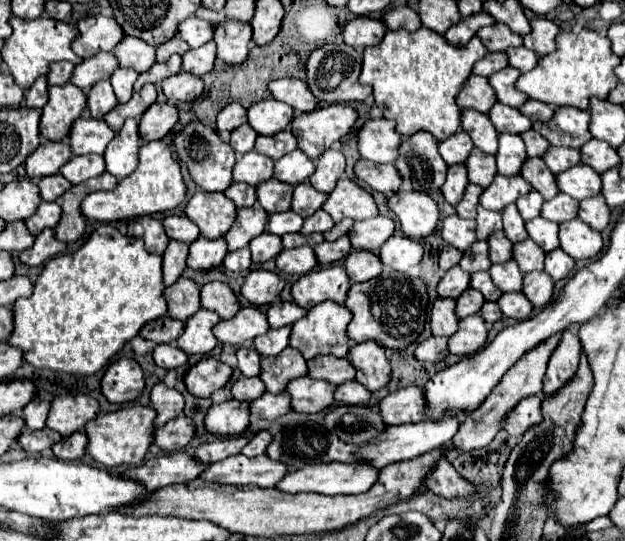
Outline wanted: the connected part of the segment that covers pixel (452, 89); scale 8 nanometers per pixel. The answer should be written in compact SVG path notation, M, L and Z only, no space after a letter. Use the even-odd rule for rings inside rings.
M429 28L417 32L389 30L379 46L365 48L359 82L373 86L375 104L383 108L385 118L397 122L399 134L411 136L427 130L437 140L447 140L461 130L461 108L455 98L471 76L473 64L485 56L487 48L479 38L473 38L467 46L451 46Z

